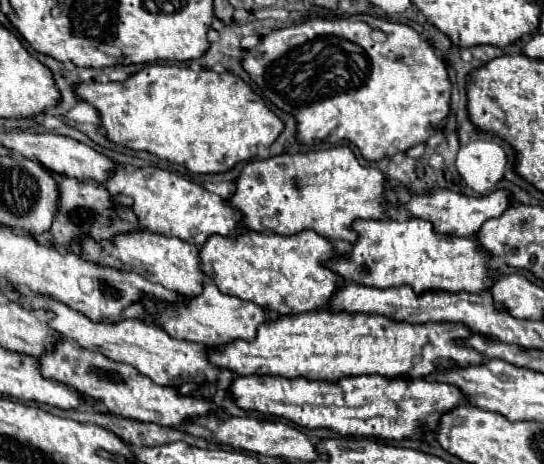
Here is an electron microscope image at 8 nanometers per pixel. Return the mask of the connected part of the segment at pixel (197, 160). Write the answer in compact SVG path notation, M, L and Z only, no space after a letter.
M152 64L144 66L140 72L122 82L80 82L76 84L74 92L80 100L98 110L100 126L106 130L106 138L110 142L132 150L146 150L168 162L184 164L194 174L226 172L234 164L254 158L258 146L270 146L284 128L282 120L262 102L262 98L230 72L194 72L190 68L170 64Z

